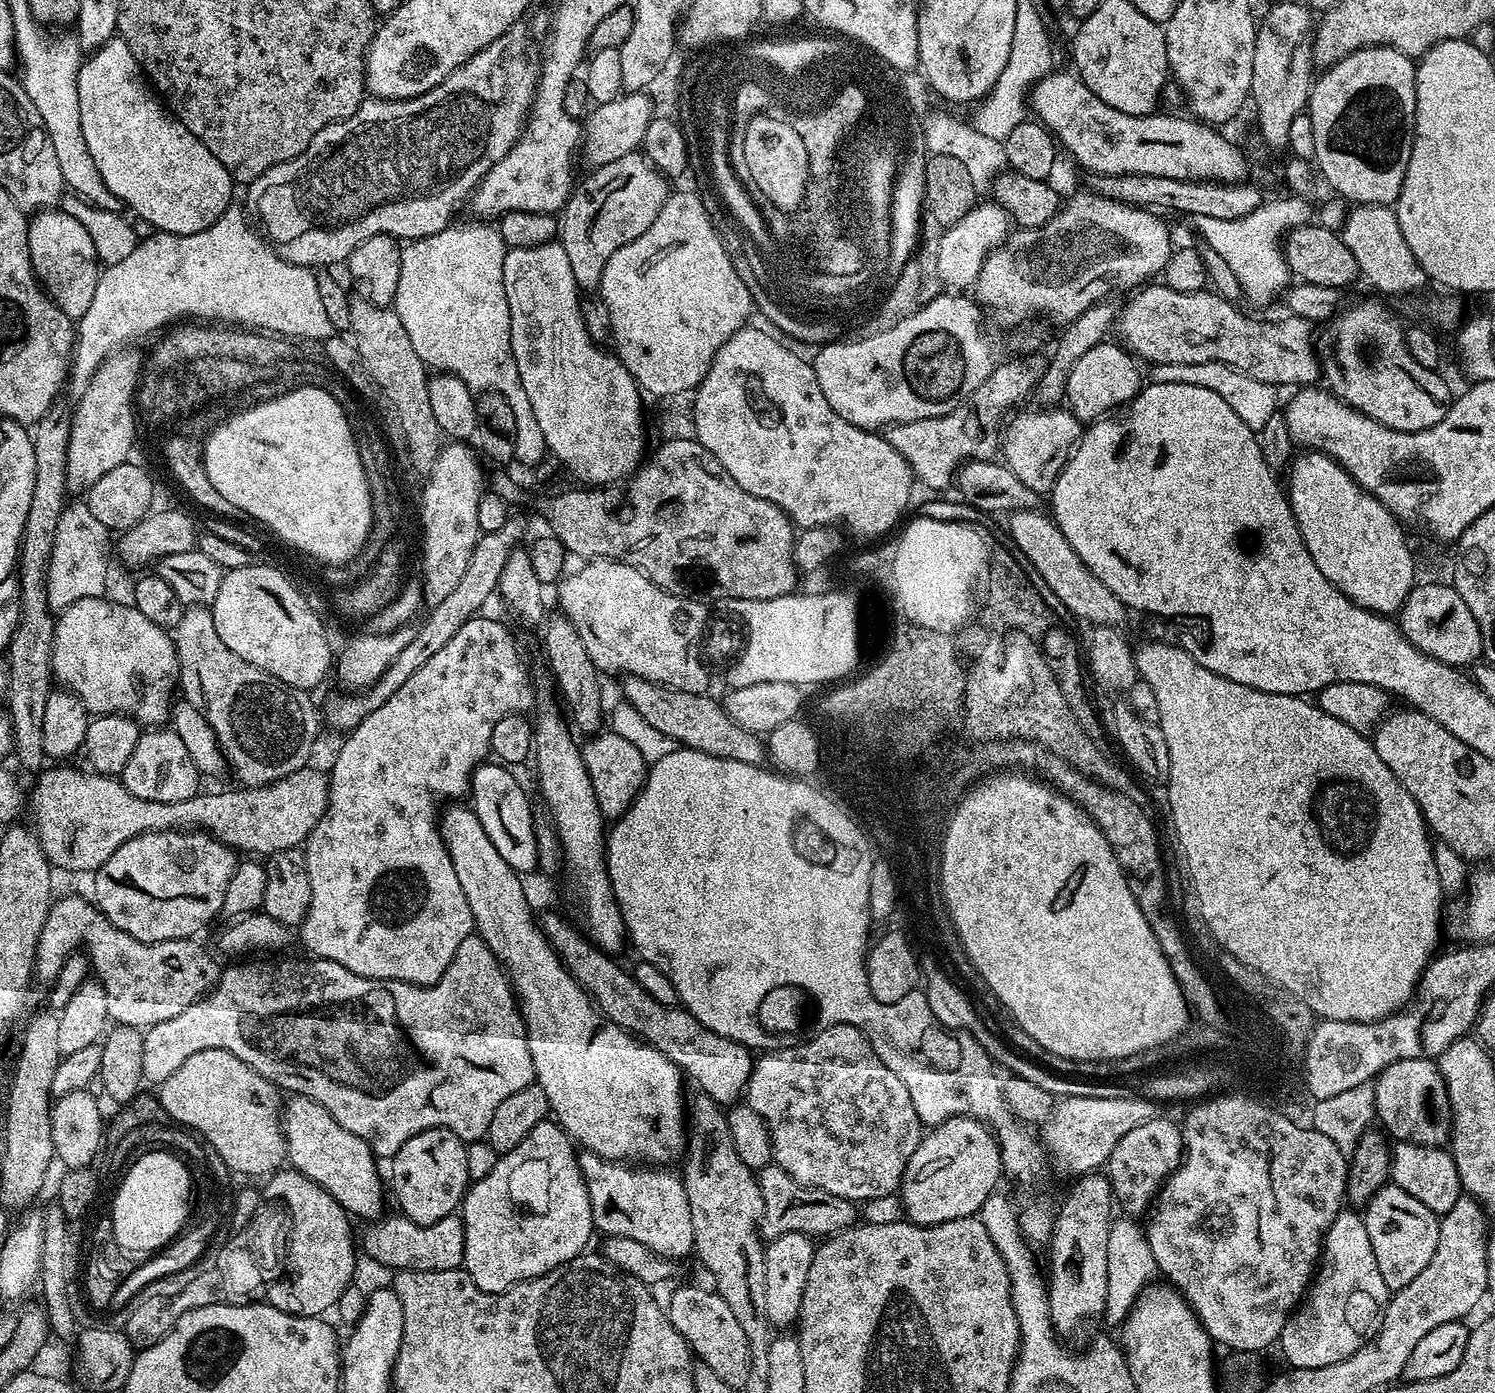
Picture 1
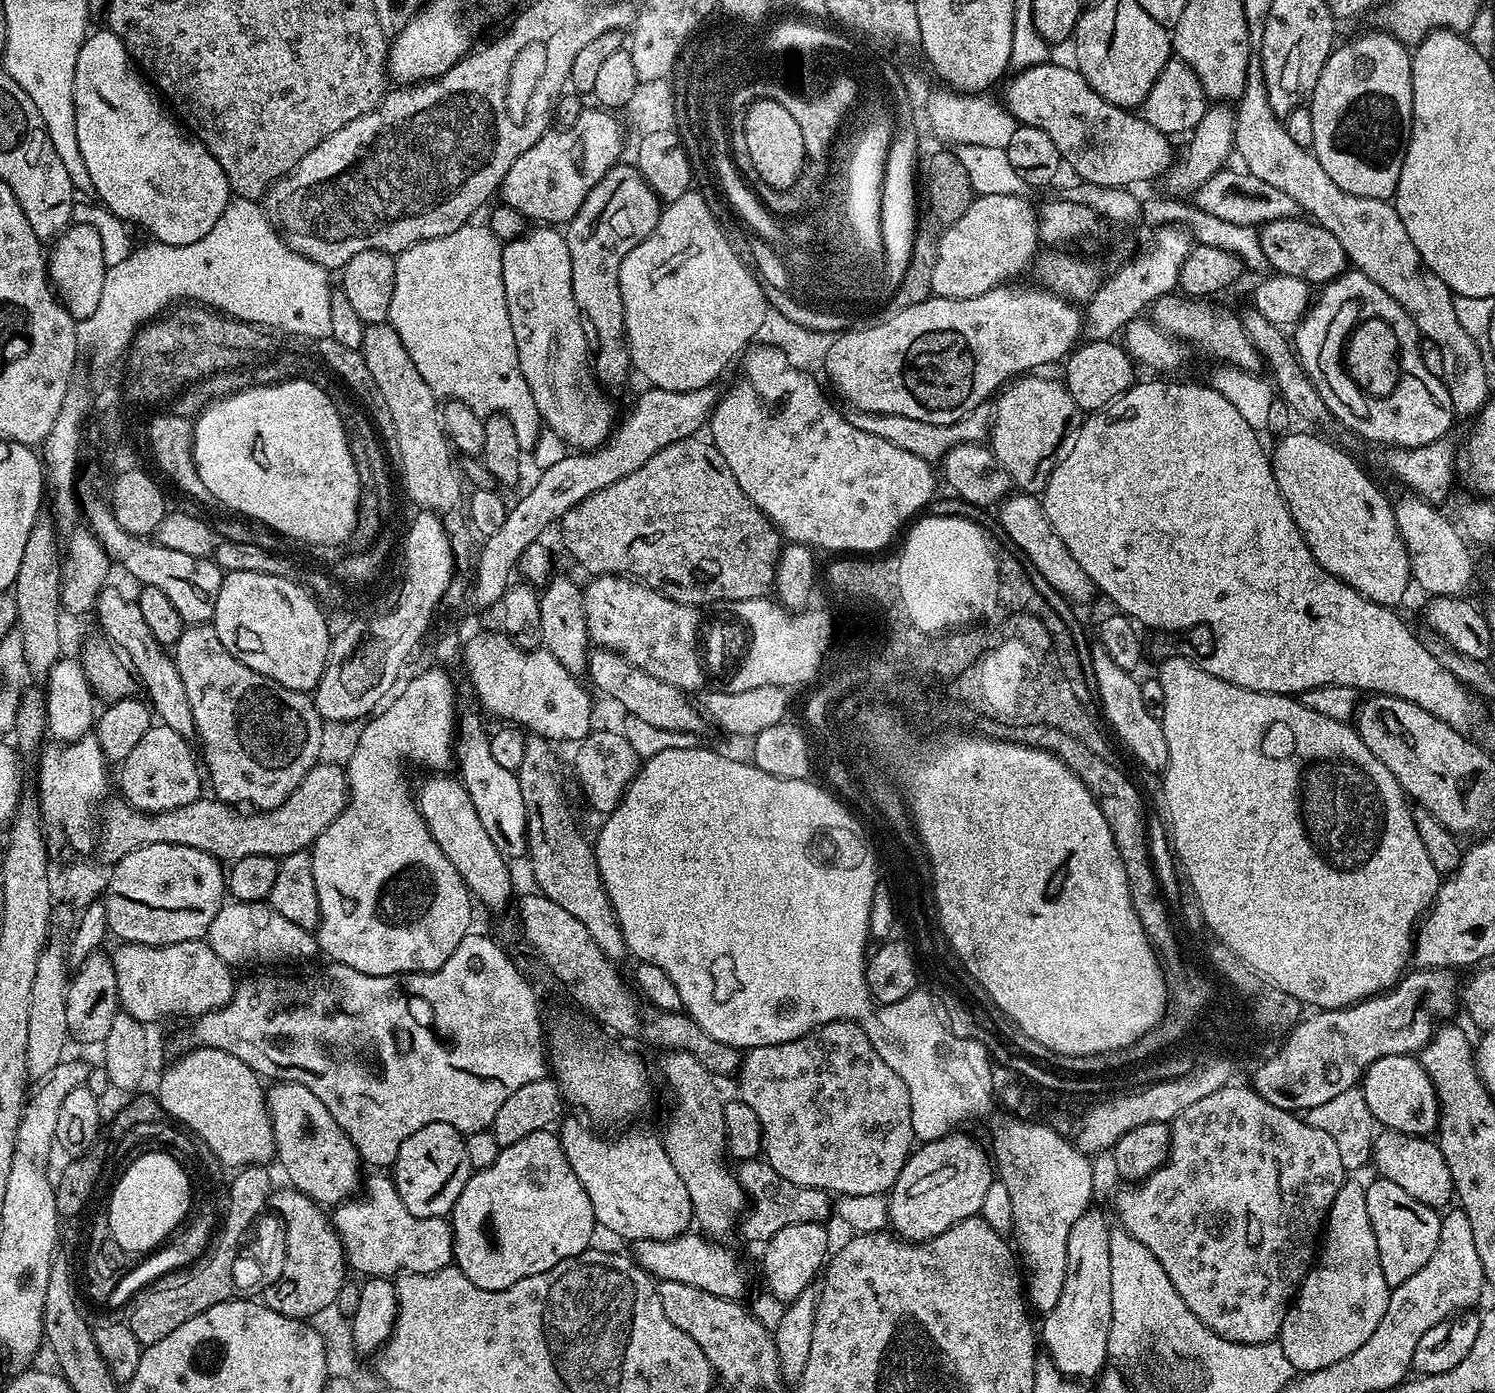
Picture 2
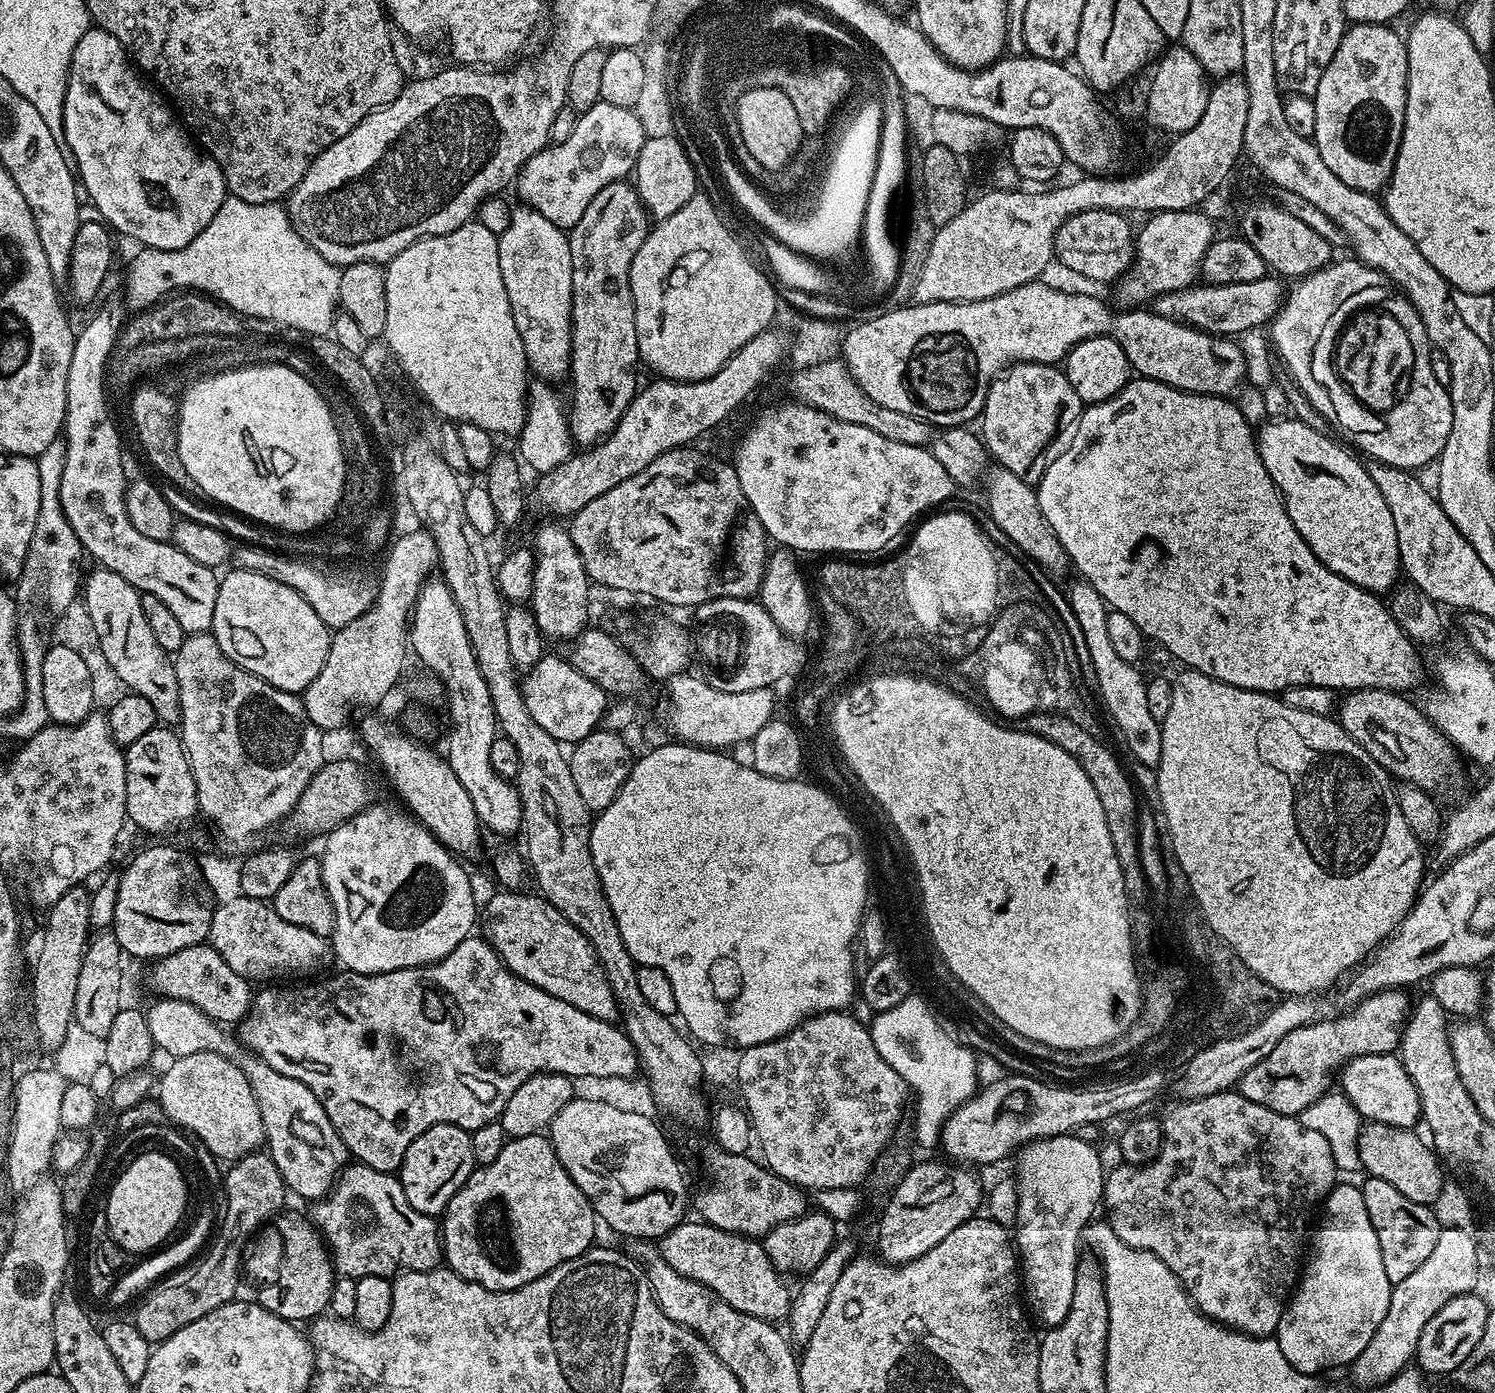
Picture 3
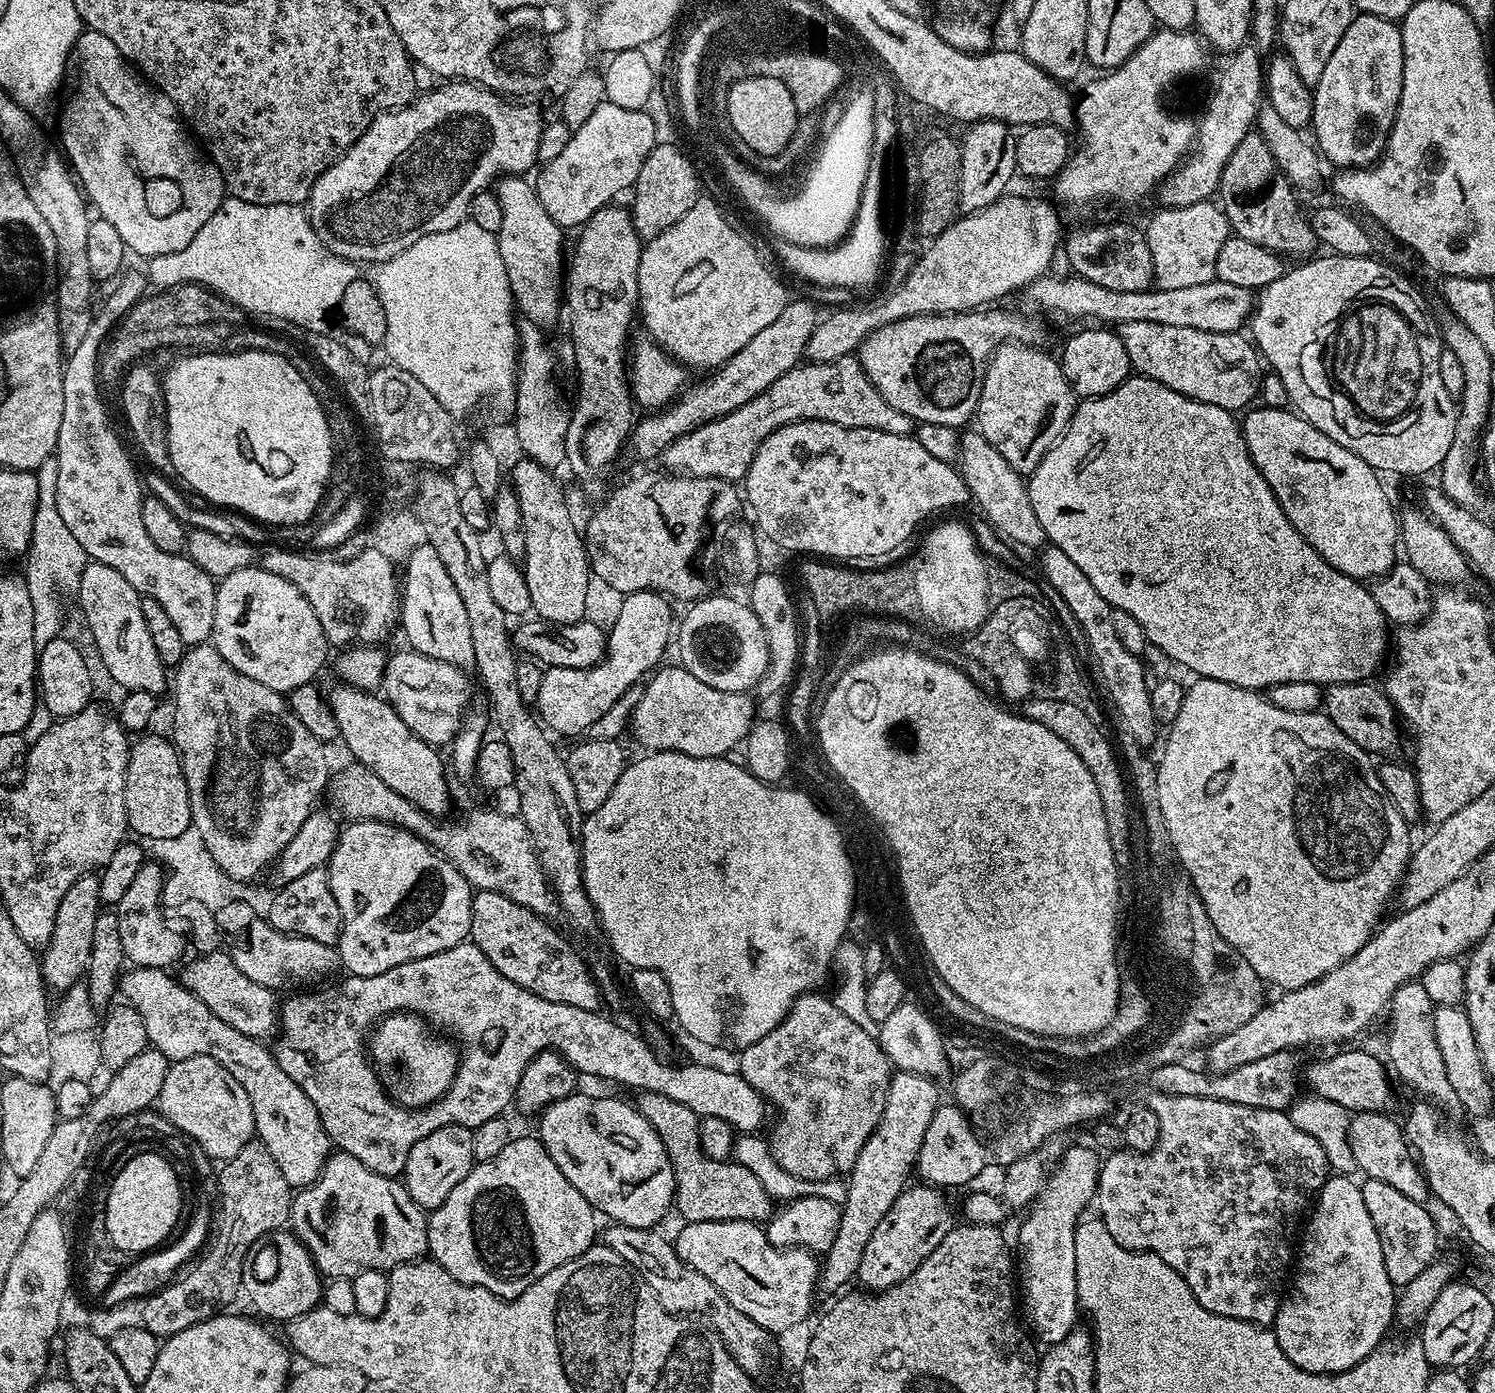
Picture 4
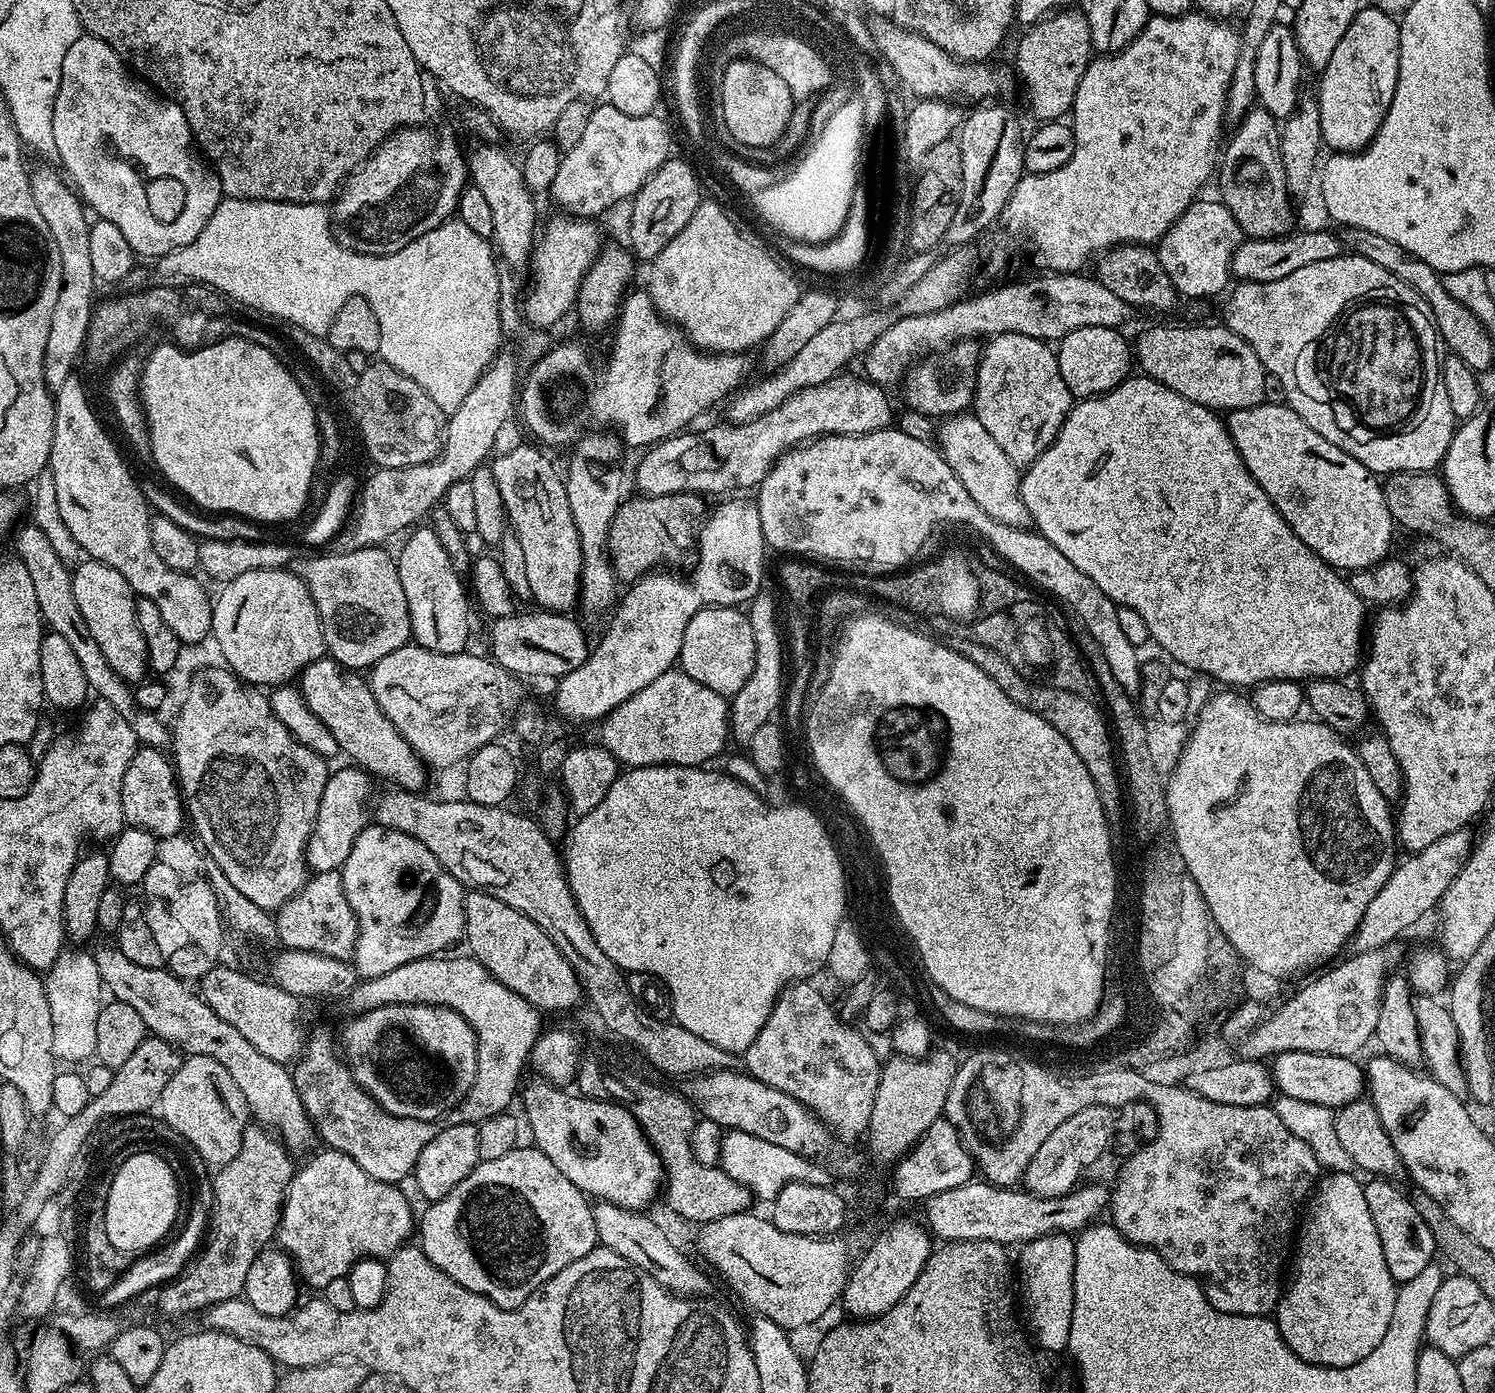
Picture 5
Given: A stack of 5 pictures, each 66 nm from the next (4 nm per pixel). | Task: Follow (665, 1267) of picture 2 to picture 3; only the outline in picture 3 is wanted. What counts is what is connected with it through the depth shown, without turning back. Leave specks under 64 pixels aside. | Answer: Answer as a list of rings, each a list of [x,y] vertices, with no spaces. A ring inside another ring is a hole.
[[[703,1222],[674,1226],[665,1236],[659,1237],[658,1247],[662,1258],[670,1262],[678,1274],[706,1286],[722,1302],[742,1310],[742,1314],[757,1316],[769,1322],[780,1322],[788,1315],[793,1293],[783,1284],[781,1273],[770,1262],[763,1243],[750,1236],[739,1236]]]

